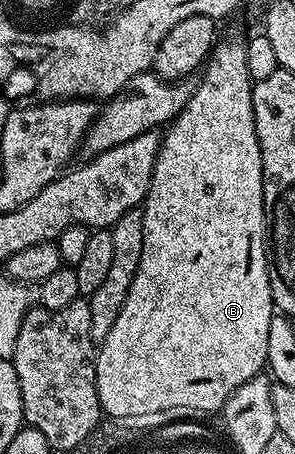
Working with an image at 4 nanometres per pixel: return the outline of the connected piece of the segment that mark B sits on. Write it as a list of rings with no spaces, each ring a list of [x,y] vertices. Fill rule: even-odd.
[[[224,37],[204,62],[205,74],[196,82],[191,99],[164,130],[141,209],[143,255],[123,311],[97,349],[97,394],[109,417],[143,417],[150,410],[161,415],[171,411],[167,409],[217,413],[241,384],[267,365],[267,331],[271,331],[275,306],[269,282],[261,148],[255,135],[255,82],[247,71],[246,38]]]

